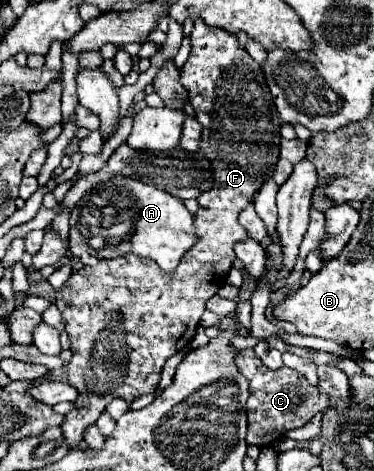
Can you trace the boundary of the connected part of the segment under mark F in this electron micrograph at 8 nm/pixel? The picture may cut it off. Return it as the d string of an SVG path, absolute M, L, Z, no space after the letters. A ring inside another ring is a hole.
M194 21L192 53L190 53L186 65L180 69L180 83L188 89L188 93L190 93L190 105L192 105L192 109L194 109L194 113L196 113L196 119L198 119L198 121L202 123L202 127L204 127L200 145L202 145L202 151L206 153L206 157L210 159L212 171L214 171L214 187L198 197L200 209L198 209L198 213L196 213L194 225L196 225L196 233L198 233L200 239L198 239L198 243L182 257L180 265L178 265L172 273L158 271L158 265L156 265L154 261L150 261L150 259L140 259L140 257L136 257L136 255L126 255L126 257L116 257L116 259L104 259L104 261L98 261L98 265L94 265L94 267L82 267L80 271L74 271L72 277L66 281L66 285L56 293L56 307L60 309L60 313L62 313L64 321L66 321L66 333L68 333L68 337L70 337L70 349L72 349L72 353L74 353L74 355L72 355L72 361L68 363L68 383L78 389L78 399L74 401L76 407L64 415L64 425L62 425L66 443L68 443L70 447L78 447L78 443L82 441L84 429L86 429L88 425L96 423L96 419L106 411L106 405L108 405L114 397L120 397L120 399L124 399L126 403L132 403L132 401L138 399L140 395L152 393L152 391L158 387L158 383L160 383L160 373L162 373L162 367L164 367L166 359L172 357L174 353L178 353L180 349L188 347L188 343L192 341L192 337L194 337L194 333L196 333L196 329L198 329L198 321L200 321L200 317L202 317L202 313L204 313L204 309L206 309L206 301L208 301L210 297L214 297L214 295L218 293L218 289L226 283L224 279L226 279L230 267L232 267L232 261L236 259L234 245L236 245L238 241L242 241L242 239L248 237L248 233L246 233L246 231L240 227L240 223L238 223L238 213L240 213L246 205L252 203L254 193L262 187L262 183L268 181L268 179L272 179L272 173L274 173L274 167L276 167L276 161L278 161L278 153L280 153L280 151L278 151L278 143L280 143L280 125L282 125L280 115L278 115L278 111L276 111L276 105L274 105L274 101L272 101L272 95L270 95L270 91L268 91L268 85L266 85L266 79L264 79L264 73L262 73L260 65L258 65L256 61L252 61L252 57L250 57L244 49L238 47L238 39L236 39L234 35L226 33L224 29L212 29L212 27L206 25L204 21Z

